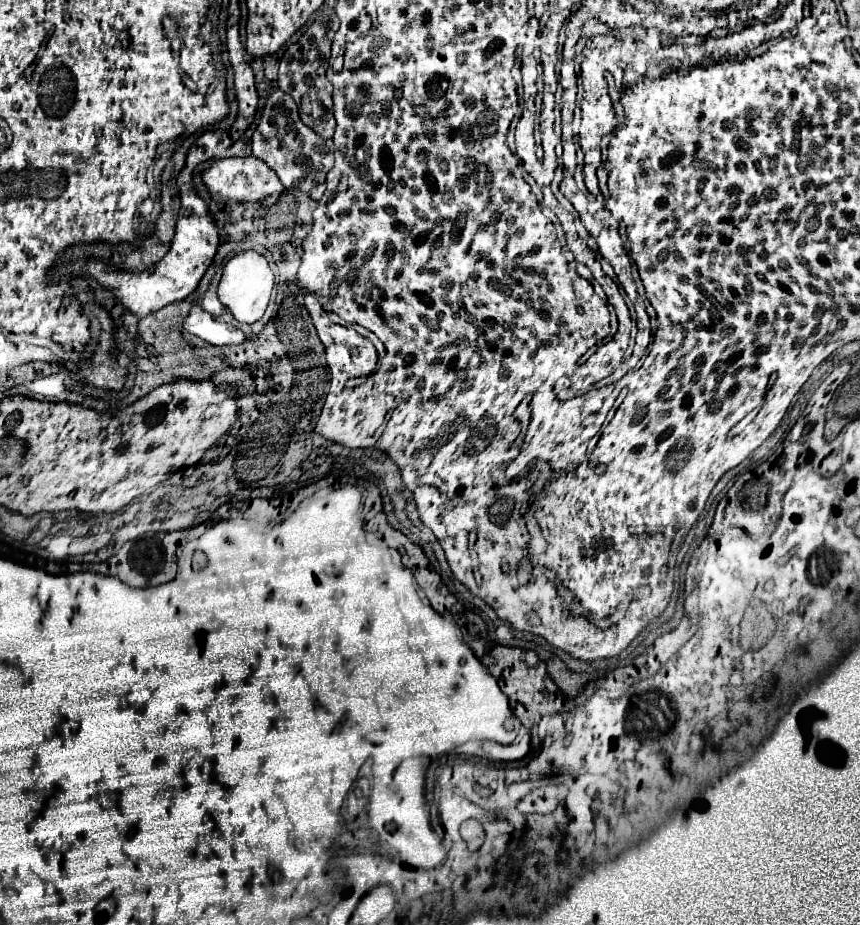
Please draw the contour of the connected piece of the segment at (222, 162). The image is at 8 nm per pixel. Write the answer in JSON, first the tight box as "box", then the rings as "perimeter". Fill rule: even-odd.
{"box":[201,157,285,203],"perimeter":[[[227,157],[227,159],[219,159],[215,161],[209,169],[205,169],[201,173],[201,179],[207,188],[211,191],[221,193],[225,199],[235,202],[261,203],[271,195],[281,195],[285,191],[283,183],[279,181],[277,175],[273,175],[273,169],[269,169],[269,165],[257,157]]]}

